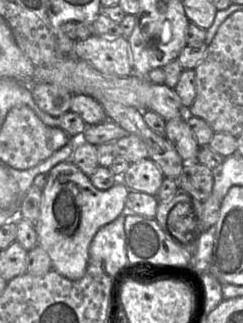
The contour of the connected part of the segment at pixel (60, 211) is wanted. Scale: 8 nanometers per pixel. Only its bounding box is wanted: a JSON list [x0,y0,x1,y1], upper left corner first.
[35,161,129,280]

